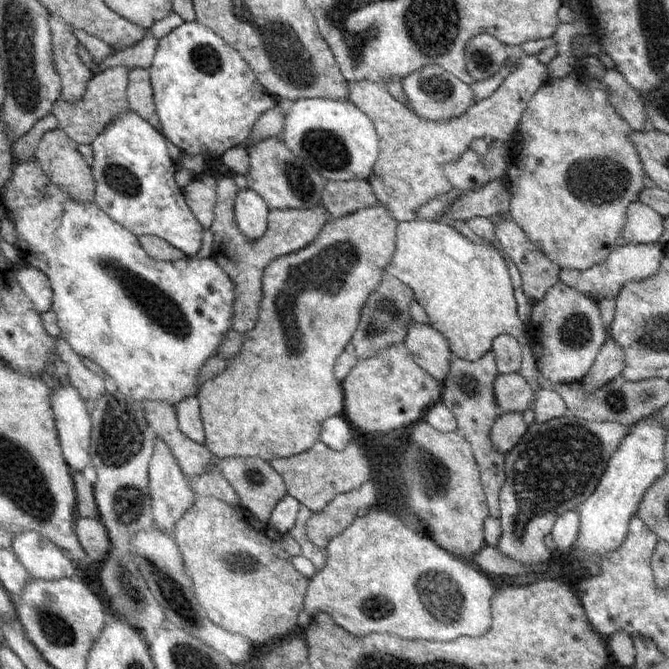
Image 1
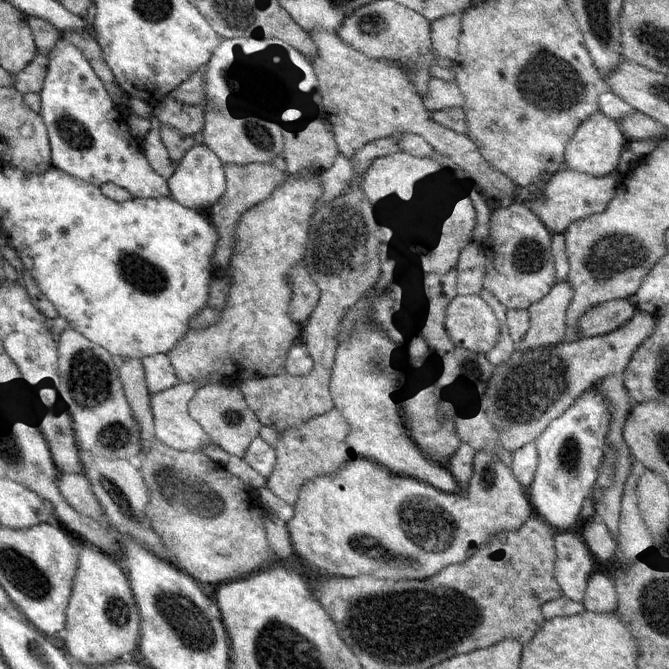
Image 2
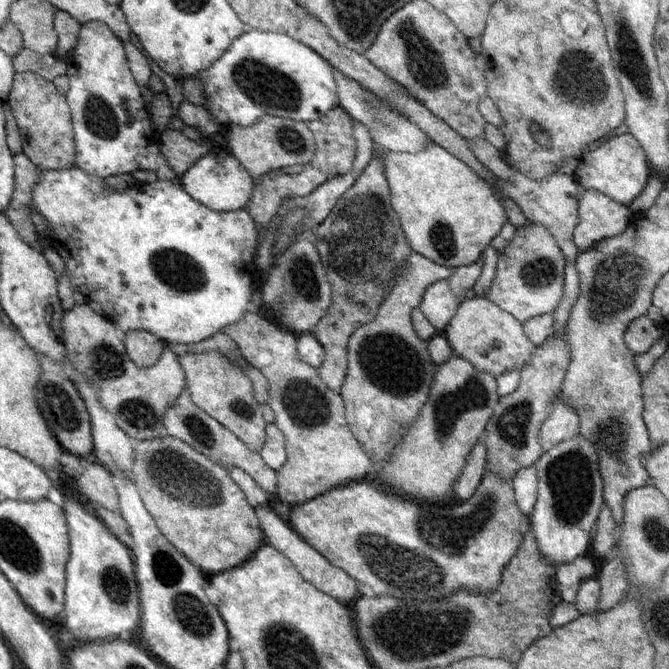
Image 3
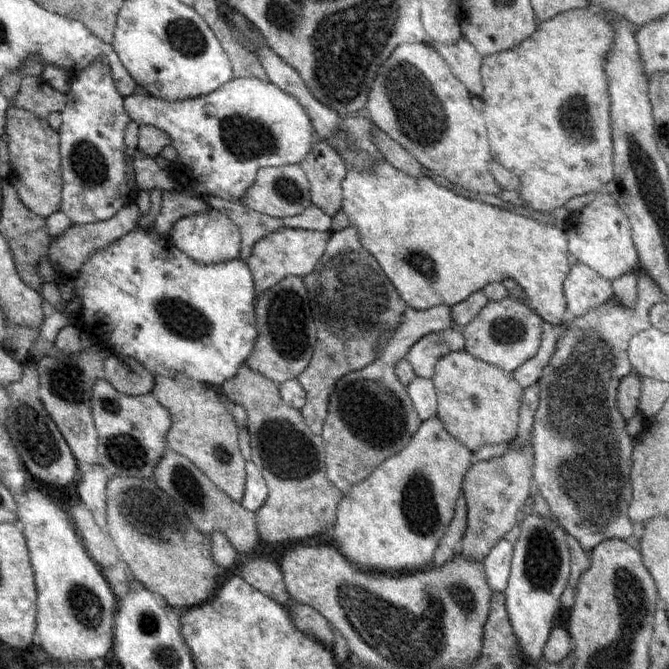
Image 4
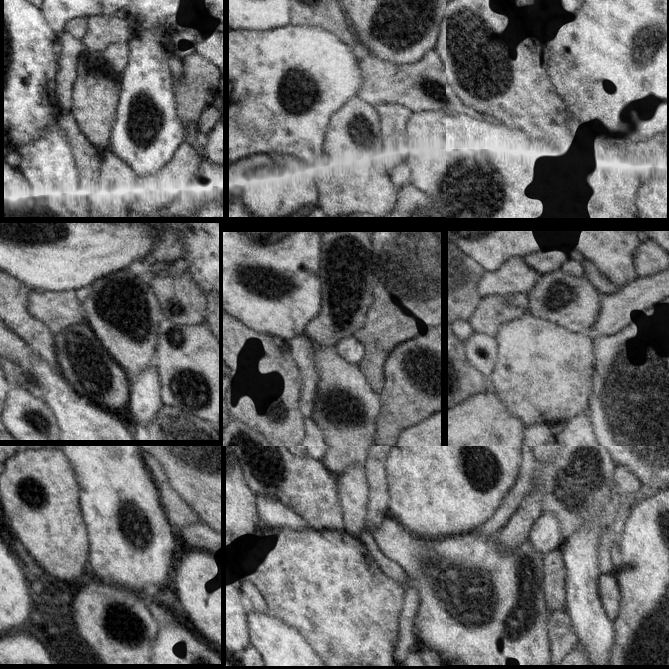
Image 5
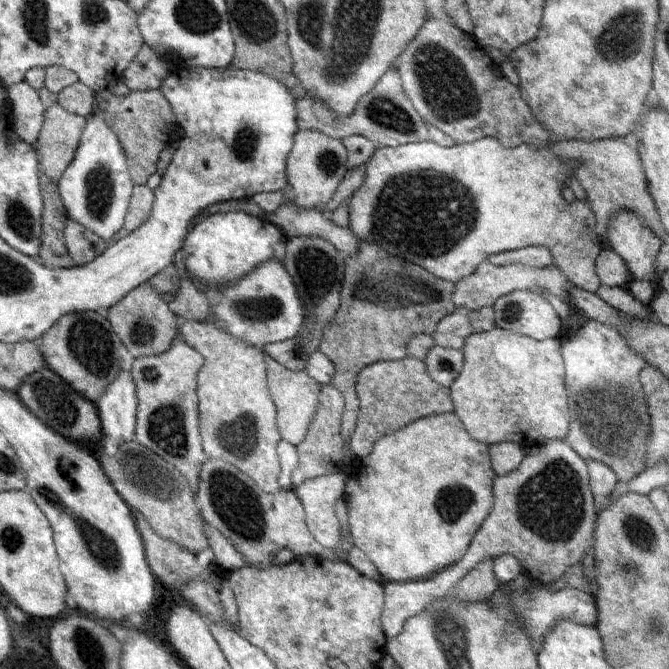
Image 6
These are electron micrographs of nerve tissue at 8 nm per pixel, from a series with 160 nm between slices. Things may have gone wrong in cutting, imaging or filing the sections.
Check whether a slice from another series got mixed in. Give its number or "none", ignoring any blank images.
none

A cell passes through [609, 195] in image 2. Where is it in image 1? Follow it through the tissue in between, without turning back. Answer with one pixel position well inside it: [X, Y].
[628, 263]

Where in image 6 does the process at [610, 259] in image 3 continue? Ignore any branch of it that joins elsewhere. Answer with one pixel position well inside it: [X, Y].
[609, 414]

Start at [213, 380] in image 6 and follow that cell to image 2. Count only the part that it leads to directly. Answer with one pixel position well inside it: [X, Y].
[221, 410]

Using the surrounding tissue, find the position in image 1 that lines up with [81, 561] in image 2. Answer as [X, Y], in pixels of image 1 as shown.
[100, 607]

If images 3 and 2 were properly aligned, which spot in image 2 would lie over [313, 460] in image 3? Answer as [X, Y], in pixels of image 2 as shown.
[304, 462]

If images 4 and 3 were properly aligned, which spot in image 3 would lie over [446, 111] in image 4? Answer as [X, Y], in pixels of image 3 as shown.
[452, 60]

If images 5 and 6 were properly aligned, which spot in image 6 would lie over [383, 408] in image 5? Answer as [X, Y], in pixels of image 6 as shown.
[359, 424]

